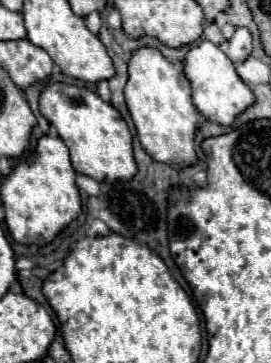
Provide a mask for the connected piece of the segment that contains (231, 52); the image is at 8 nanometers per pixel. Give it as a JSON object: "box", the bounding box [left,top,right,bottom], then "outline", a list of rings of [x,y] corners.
{"box":[225,28,251,62],"outline":[[[237,28],[235,34],[227,40],[227,48],[225,54],[233,60],[233,62],[243,62],[249,54],[251,54],[251,34],[247,28]]]}

